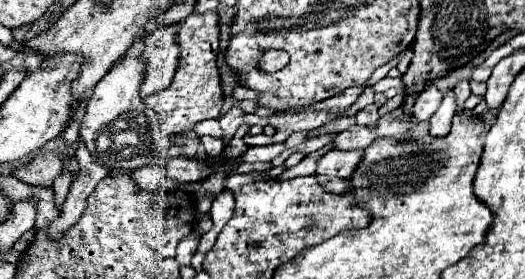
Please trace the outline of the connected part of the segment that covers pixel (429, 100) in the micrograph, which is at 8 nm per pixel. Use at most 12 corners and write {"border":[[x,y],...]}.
{"border":[[433,84],[417,96],[413,116],[429,120],[443,94]]}

